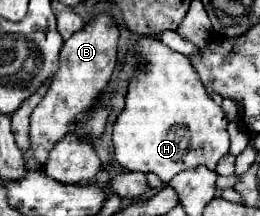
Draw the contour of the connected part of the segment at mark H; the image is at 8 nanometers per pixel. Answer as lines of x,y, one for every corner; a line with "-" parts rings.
142,38
138,54
146,58
146,70
130,82
126,108
114,126
114,158
130,172
152,172
168,184
178,172
196,166
216,168
218,160
228,154
228,118
222,108
208,96
198,74
184,54
170,50
154,38

